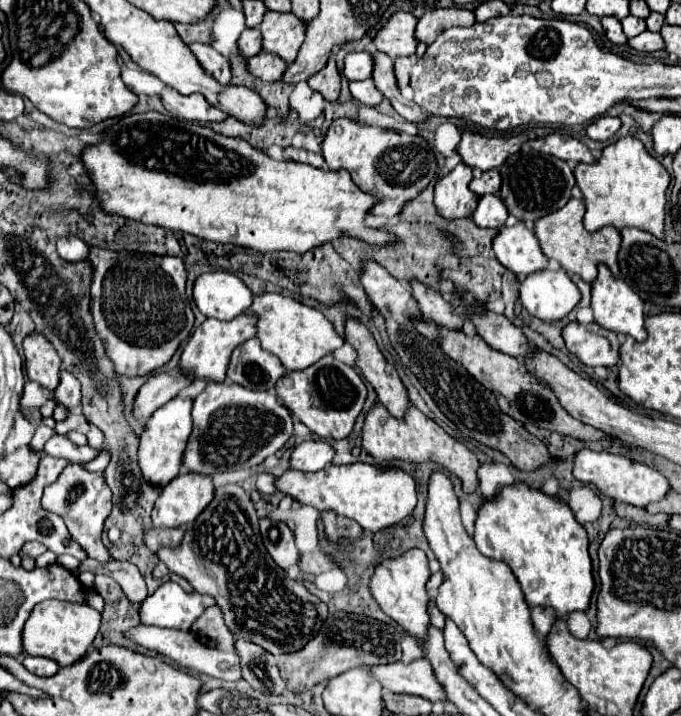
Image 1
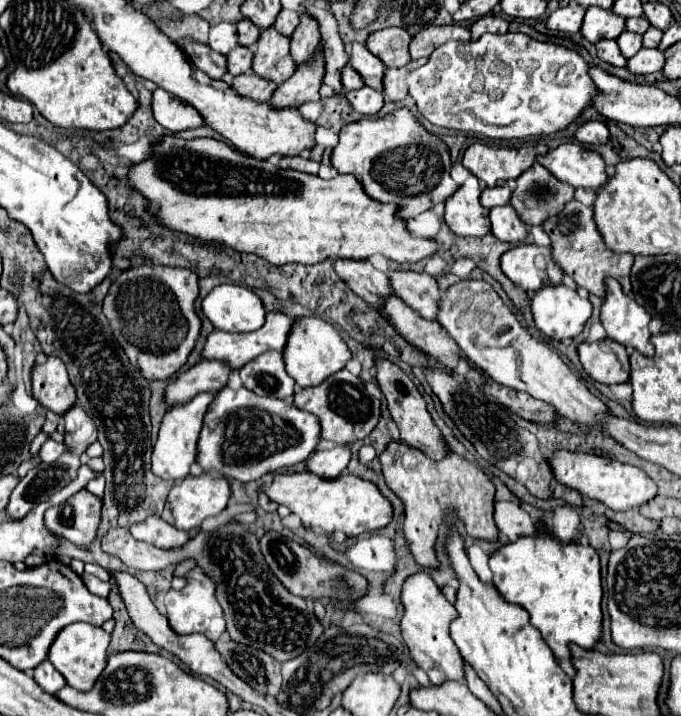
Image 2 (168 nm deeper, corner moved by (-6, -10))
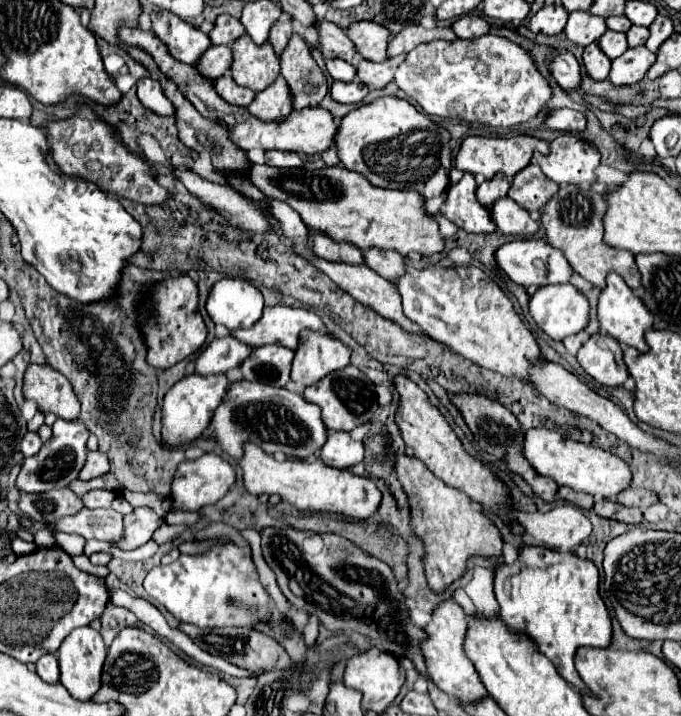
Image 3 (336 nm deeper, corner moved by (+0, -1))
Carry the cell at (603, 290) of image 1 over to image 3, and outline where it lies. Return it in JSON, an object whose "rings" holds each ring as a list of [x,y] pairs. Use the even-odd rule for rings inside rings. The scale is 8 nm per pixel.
{"rings":[[[609,273],[607,275],[607,287],[601,291],[597,313],[599,313],[601,329],[607,331],[611,337],[615,337],[619,343],[635,347],[639,353],[647,353],[649,351],[649,345],[645,343],[643,335],[653,325],[653,315],[643,305],[643,301],[637,295],[633,295],[633,291],[623,281],[623,277],[619,277],[617,273]]]}

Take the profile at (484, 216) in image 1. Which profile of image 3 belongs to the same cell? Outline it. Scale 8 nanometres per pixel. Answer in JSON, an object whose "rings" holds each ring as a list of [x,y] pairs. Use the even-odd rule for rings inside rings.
{"rings":[[[501,197],[491,207],[493,221],[499,231],[517,237],[533,237],[539,231],[539,221],[533,221],[529,211],[519,207],[513,199]]]}

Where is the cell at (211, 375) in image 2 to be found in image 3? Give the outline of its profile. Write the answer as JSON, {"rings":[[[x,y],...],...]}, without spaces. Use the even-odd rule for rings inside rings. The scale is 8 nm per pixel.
{"rings":[[[227,335],[223,339],[215,339],[197,359],[195,371],[199,375],[217,375],[227,373],[233,367],[239,367],[249,355],[253,347]]]}

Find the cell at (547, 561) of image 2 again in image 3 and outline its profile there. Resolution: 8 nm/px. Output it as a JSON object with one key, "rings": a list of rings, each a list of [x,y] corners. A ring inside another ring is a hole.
{"rings":[[[523,547],[519,551],[519,559],[513,565],[501,565],[495,573],[495,597],[501,605],[499,617],[503,619],[503,623],[507,625],[507,629],[529,637],[537,651],[543,653],[559,671],[559,675],[573,685],[575,689],[579,689],[585,695],[591,695],[589,689],[583,685],[581,677],[577,675],[577,671],[573,669],[573,657],[575,651],[583,645],[589,647],[609,647],[611,645],[611,617],[607,611],[607,605],[603,603],[601,595],[599,595],[599,573],[597,567],[587,561],[587,559],[579,559],[573,553],[555,553],[543,547]]]}

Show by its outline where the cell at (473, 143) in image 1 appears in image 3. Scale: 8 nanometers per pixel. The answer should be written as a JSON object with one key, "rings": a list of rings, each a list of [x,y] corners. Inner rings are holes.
{"rings":[[[517,135],[517,137],[509,137],[509,139],[493,139],[493,137],[467,137],[461,145],[461,151],[455,159],[455,167],[473,175],[483,175],[485,179],[491,179],[495,173],[505,173],[507,177],[513,177],[515,173],[519,173],[521,169],[525,169],[535,153],[535,149],[539,153],[547,153],[549,151],[549,143],[541,141],[537,137],[531,135]]]}

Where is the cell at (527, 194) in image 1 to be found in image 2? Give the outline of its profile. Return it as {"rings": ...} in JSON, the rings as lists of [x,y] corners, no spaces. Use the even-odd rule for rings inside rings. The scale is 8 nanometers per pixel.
{"rings":[[[535,162],[515,180],[511,206],[527,226],[539,226],[559,214],[573,200],[575,188],[557,180],[545,166]]]}

